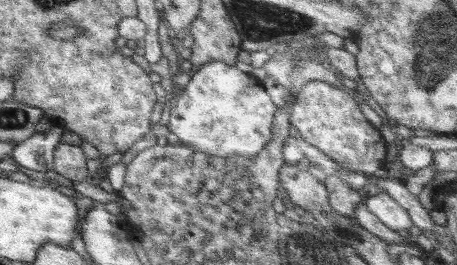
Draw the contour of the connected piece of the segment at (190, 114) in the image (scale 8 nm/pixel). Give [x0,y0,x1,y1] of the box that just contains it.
[167,61,277,158]

